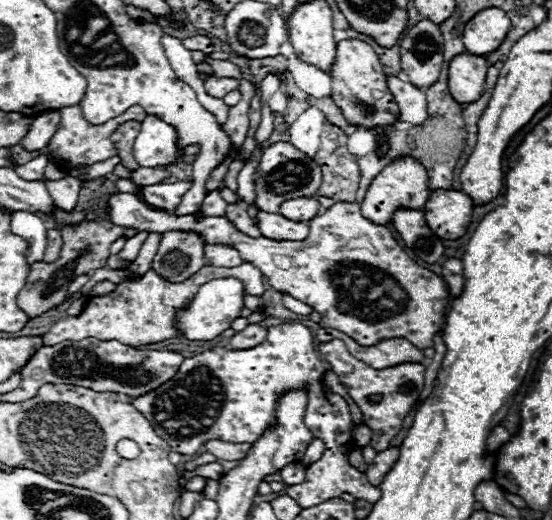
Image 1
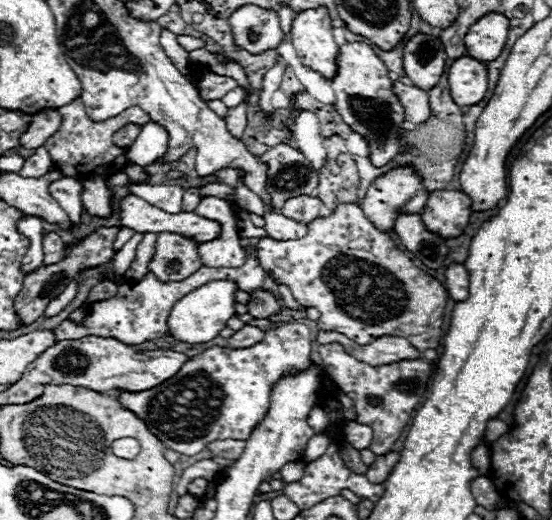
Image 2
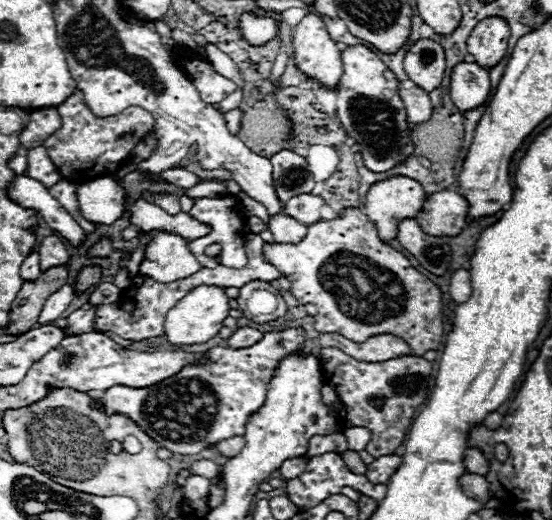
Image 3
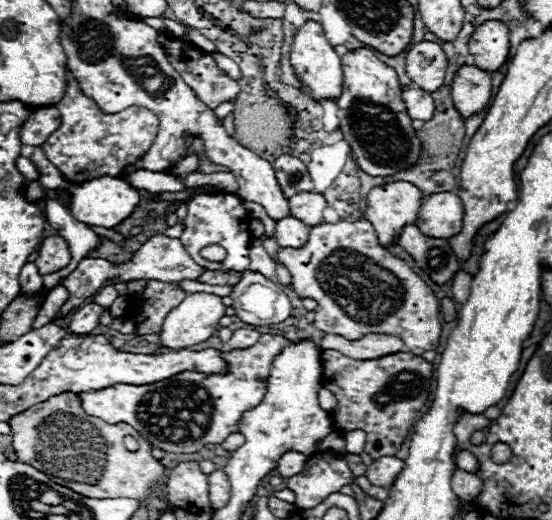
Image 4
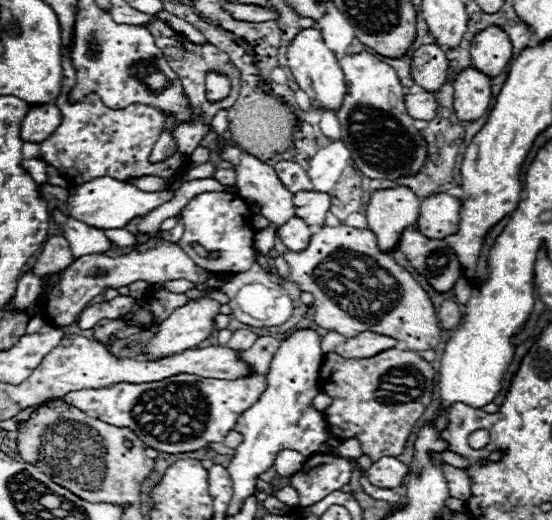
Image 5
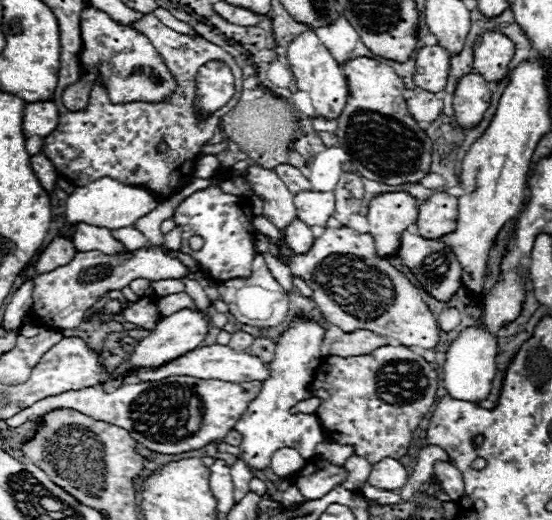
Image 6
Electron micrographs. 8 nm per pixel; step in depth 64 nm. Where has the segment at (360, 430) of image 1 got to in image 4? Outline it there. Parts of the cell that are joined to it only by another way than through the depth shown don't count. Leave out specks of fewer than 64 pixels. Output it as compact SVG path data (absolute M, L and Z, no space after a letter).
M346 432L344 434L346 438L346 450L344 452L350 452L350 454L360 454L364 452L364 442L366 442L366 432Z

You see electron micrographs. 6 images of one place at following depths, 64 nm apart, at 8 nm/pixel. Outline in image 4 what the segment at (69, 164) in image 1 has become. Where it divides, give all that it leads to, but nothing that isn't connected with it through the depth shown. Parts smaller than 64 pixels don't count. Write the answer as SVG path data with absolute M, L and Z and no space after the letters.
M68 70L68 88L64 98L56 104L62 124L50 134L42 150L46 158L62 172L62 176L72 184L82 184L98 176L122 176L124 168L138 162L152 146L158 132L158 116L146 108L126 108L118 114L102 114L98 106L86 98L74 76Z

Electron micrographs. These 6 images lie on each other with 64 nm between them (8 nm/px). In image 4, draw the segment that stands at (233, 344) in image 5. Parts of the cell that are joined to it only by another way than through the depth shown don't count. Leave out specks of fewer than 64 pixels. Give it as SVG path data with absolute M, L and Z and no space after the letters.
M240 328L240 330L234 330L234 334L232 334L232 338L226 342L226 346L232 348L232 350L236 350L236 348L248 348L248 346L252 346L258 338L260 338L260 332L250 330L250 328Z

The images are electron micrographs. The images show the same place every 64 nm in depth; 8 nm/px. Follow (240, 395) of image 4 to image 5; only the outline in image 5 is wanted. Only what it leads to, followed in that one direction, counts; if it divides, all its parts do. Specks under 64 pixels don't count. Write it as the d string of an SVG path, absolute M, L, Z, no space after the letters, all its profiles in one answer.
M260 336L252 348L238 352L238 356L252 366L252 374L242 376L238 380L216 380L194 374L178 374L150 384L120 382L98 390L90 388L68 392L60 398L50 398L42 404L59 399L66 400L68 404L74 404L88 416L100 418L106 424L132 428L134 434L138 434L138 438L150 448L168 454L194 452L212 442L222 442L226 434L234 430L238 416L258 402L266 388L266 374L278 346L280 340L272 336Z

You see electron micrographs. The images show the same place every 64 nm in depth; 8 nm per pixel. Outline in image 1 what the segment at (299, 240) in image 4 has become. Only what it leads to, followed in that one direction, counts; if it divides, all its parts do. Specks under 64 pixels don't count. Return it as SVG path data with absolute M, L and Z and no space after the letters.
M258 212L254 216L254 226L260 228L260 234L270 240L302 240L308 236L308 222L292 222L280 214Z

